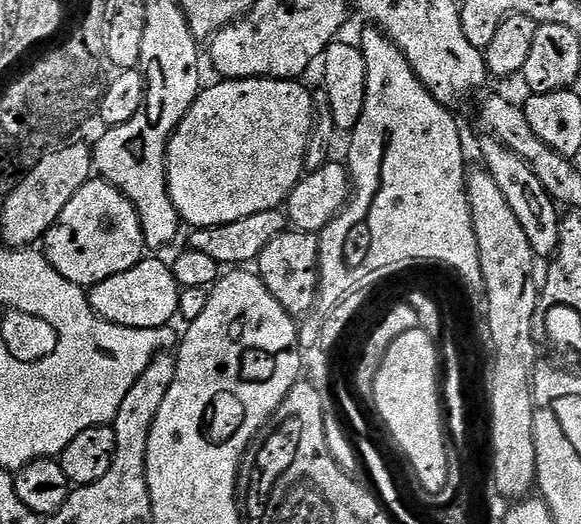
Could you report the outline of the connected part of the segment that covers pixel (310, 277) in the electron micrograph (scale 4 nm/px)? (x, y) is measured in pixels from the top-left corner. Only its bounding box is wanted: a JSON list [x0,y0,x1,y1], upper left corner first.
[258,228,320,316]

